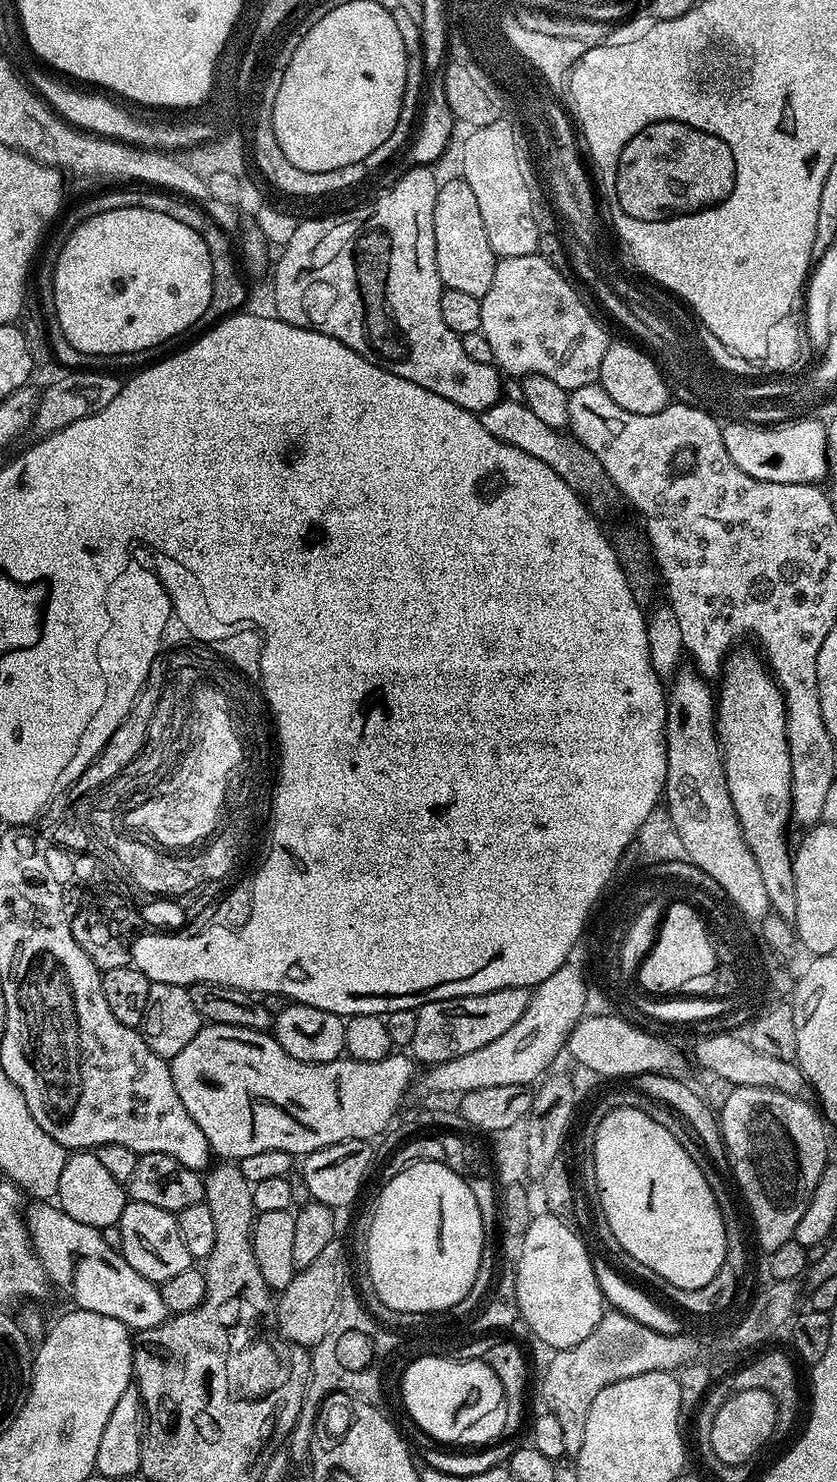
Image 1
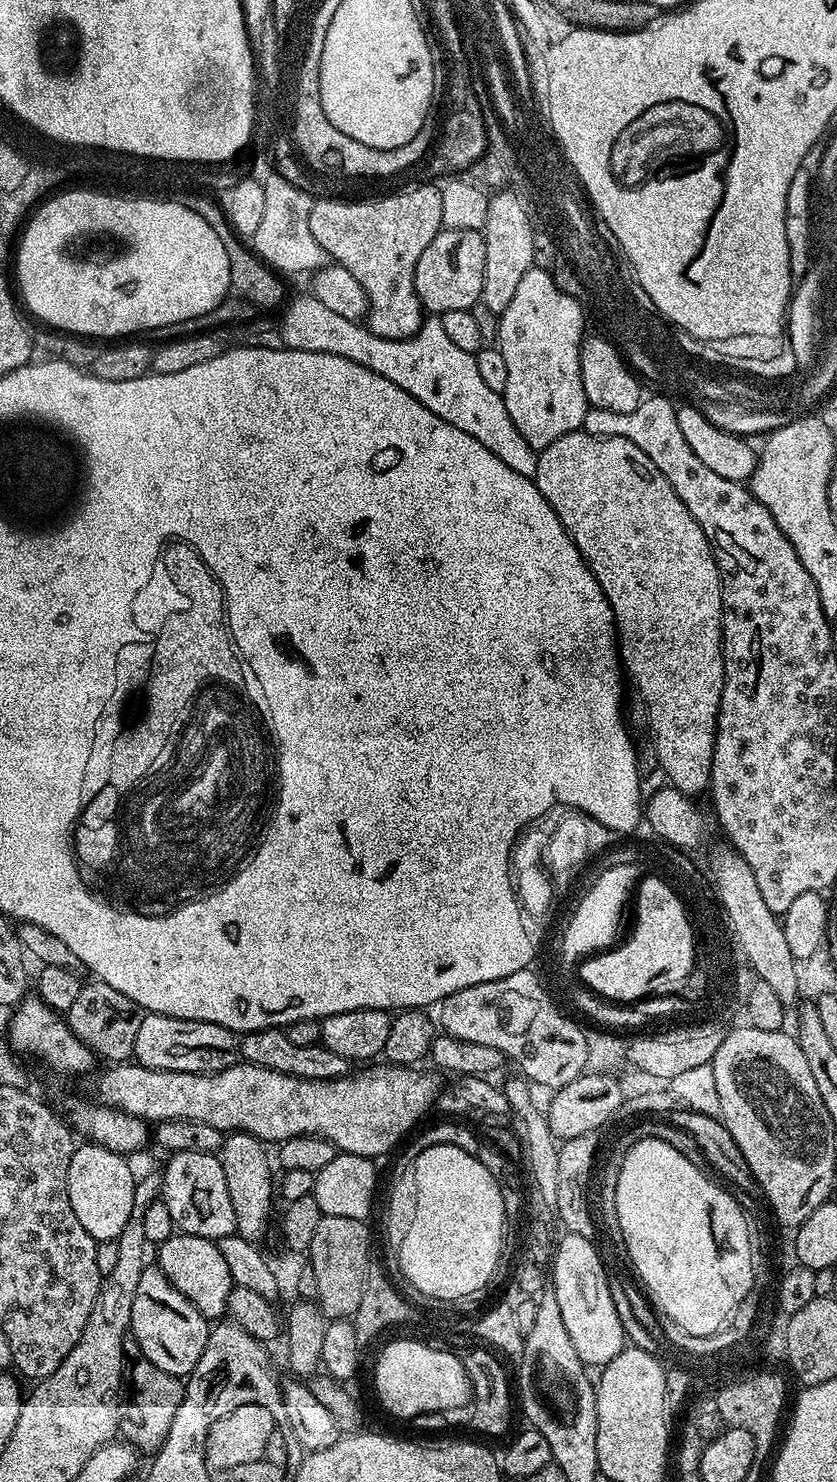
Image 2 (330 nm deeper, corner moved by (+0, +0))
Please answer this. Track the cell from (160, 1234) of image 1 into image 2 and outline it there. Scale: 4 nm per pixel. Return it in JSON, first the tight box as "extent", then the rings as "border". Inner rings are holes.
{"extent":[130,1266,210,1378],"border":[[[150,1266],[142,1274],[138,1282],[138,1294],[134,1294],[134,1306],[130,1310],[132,1323],[130,1335],[136,1339],[140,1353],[158,1370],[166,1370],[166,1374],[187,1378],[198,1366],[198,1358],[202,1358],[202,1350],[208,1341],[210,1320],[188,1301],[162,1274],[159,1266]]]}

